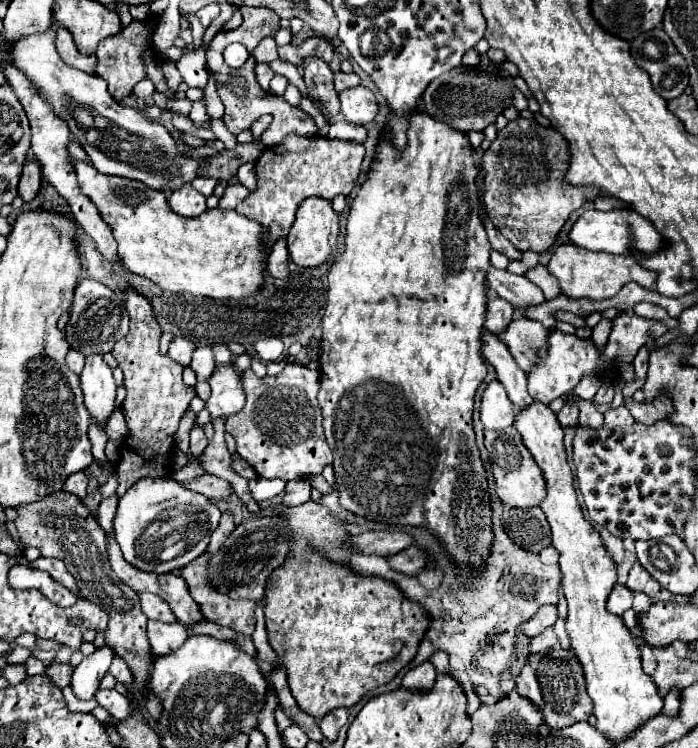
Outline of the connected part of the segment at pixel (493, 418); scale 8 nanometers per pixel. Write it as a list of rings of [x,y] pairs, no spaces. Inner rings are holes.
[[[499,380],[489,382],[481,396],[481,422],[489,430],[503,430],[515,422],[515,408]]]

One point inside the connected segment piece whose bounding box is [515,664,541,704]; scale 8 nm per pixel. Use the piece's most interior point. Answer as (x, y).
(526, 681)

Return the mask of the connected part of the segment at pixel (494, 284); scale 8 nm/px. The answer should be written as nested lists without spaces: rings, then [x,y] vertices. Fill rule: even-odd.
[[[489,268],[487,274],[489,288],[507,300],[513,308],[527,308],[527,306],[539,306],[545,302],[545,296],[539,286],[535,286],[527,276],[517,276],[507,270]]]

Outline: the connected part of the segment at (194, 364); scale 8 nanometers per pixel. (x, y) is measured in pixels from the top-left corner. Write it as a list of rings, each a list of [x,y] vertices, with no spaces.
[[[197,348],[193,352],[193,360],[189,366],[197,374],[197,380],[209,380],[209,376],[213,374],[213,368],[215,368],[213,350],[211,348]]]

